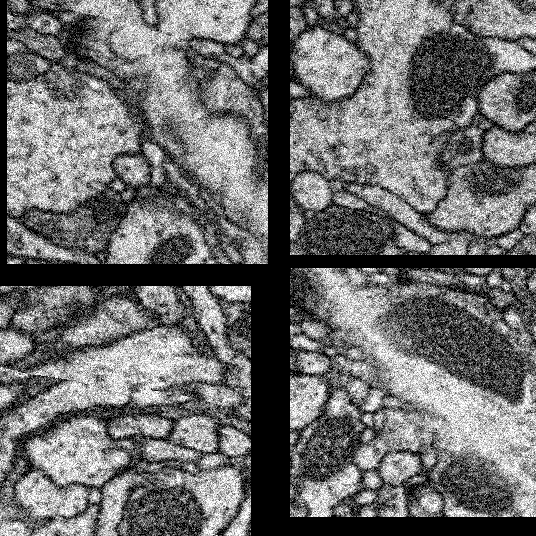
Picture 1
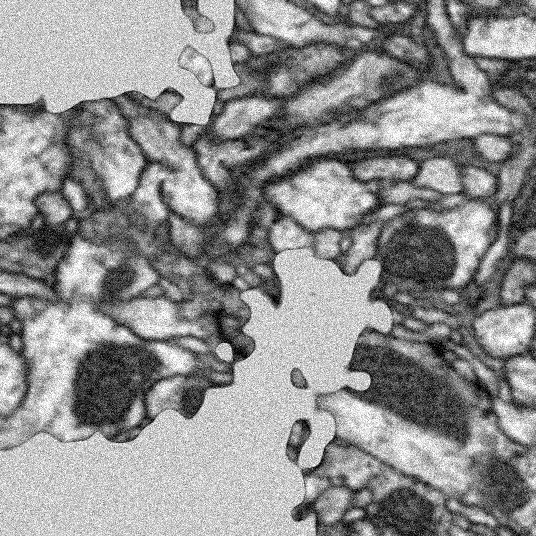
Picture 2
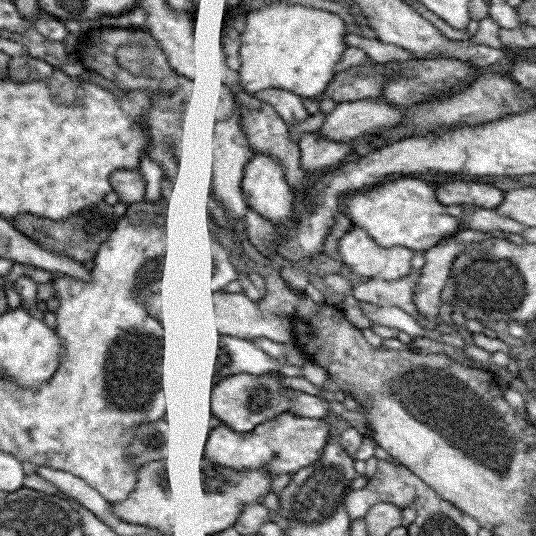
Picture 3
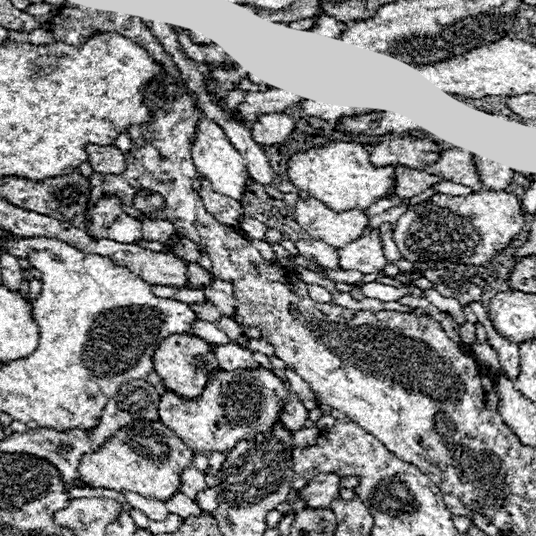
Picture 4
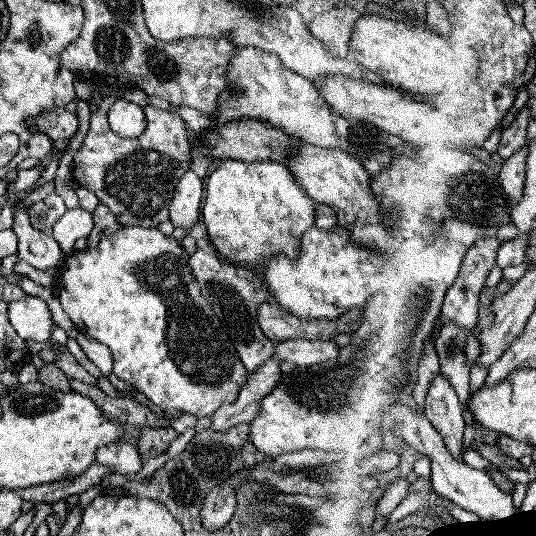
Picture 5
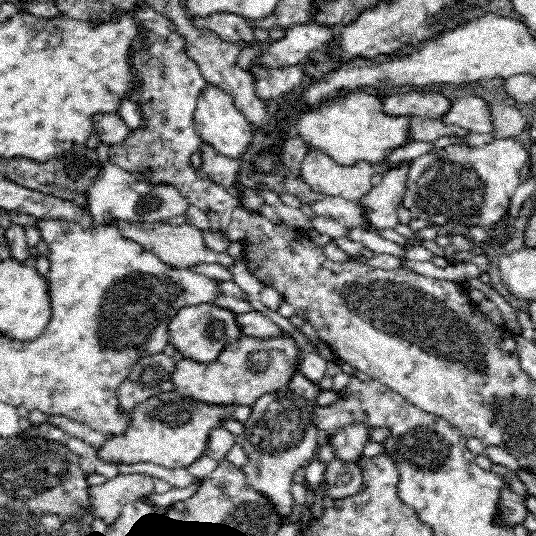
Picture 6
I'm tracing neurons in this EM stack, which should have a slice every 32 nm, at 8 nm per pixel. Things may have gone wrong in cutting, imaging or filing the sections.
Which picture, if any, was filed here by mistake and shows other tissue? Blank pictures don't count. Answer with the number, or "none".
5

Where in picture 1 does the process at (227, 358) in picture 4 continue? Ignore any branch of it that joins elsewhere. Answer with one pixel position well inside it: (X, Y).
(308, 363)

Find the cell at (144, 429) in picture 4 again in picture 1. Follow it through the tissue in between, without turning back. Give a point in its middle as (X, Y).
(482, 198)

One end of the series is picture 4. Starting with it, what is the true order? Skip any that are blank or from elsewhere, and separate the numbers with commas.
4, 6, 2, 3, 1

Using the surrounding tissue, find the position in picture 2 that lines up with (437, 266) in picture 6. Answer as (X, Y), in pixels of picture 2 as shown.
(410, 329)

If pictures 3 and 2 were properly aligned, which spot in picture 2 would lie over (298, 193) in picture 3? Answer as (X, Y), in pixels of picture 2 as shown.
(222, 188)

